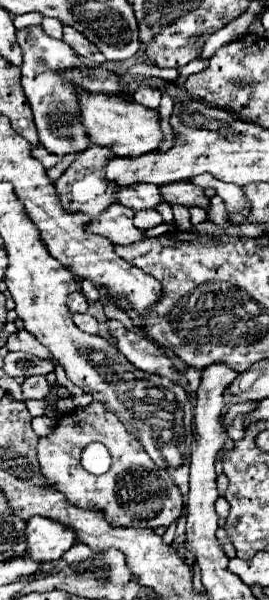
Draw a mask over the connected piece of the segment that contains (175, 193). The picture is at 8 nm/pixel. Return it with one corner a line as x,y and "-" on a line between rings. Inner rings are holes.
179,181
179,183
169,183
161,187
165,201
183,205
183,207
201,207
201,209
209,209
209,197
203,193
203,187
197,187
193,183
187,181

